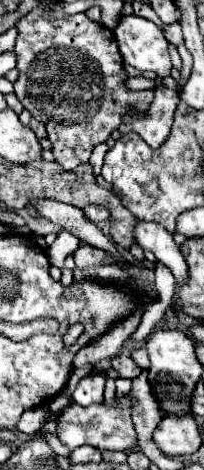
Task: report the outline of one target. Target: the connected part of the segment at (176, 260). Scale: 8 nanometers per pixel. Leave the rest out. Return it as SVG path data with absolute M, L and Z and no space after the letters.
M140 222L134 228L134 238L142 248L148 248L158 262L162 262L176 278L176 286L184 286L188 278L188 264L174 242L172 234L162 226L154 222Z

